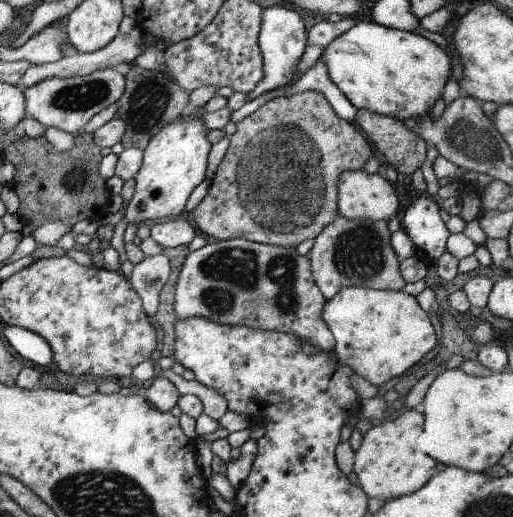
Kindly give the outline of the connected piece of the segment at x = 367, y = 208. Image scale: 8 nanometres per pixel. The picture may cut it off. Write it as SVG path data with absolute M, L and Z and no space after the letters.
M345 170L337 182L338 214L349 219L386 219L398 210L398 198L393 184L380 174L360 170Z

